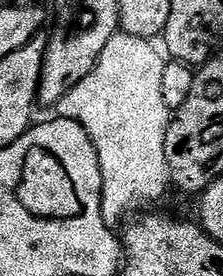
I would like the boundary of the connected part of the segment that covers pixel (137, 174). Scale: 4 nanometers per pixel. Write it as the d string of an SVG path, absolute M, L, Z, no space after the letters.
M120 30L110 39L108 46L104 46L104 54L100 54L91 72L79 84L72 86L68 94L64 94L60 105L61 119L74 120L84 126L90 141L94 143L102 175L102 213L104 222L111 226L121 225L127 219L125 216L130 208L160 199L166 187L169 189L172 184L170 163L166 157L166 135L170 129L172 110L164 106L163 93L164 66L167 61L154 46L151 41Z

